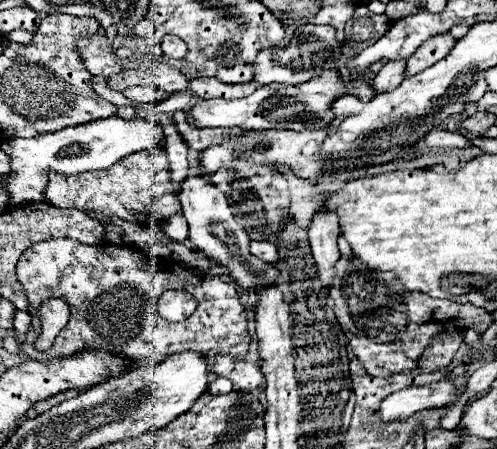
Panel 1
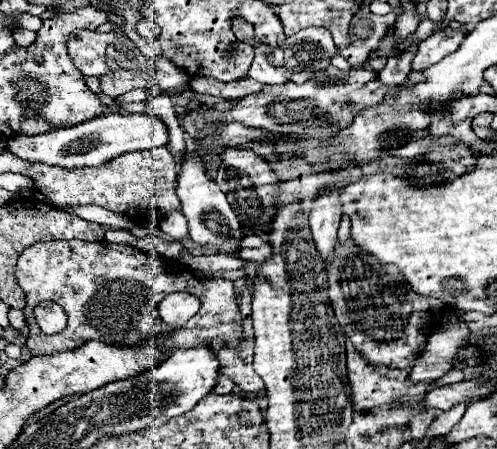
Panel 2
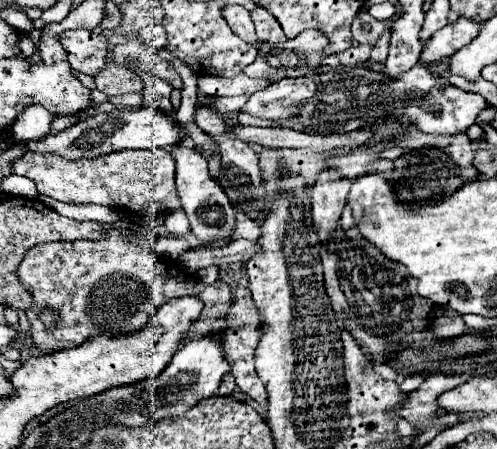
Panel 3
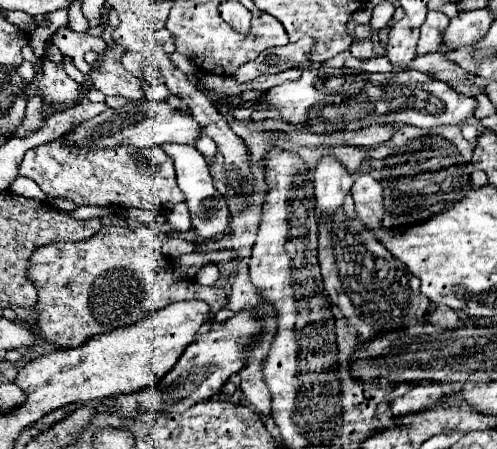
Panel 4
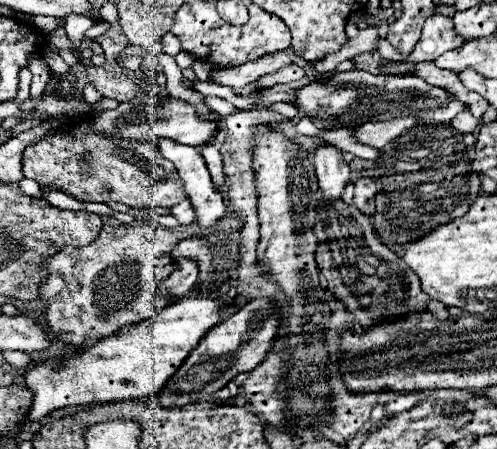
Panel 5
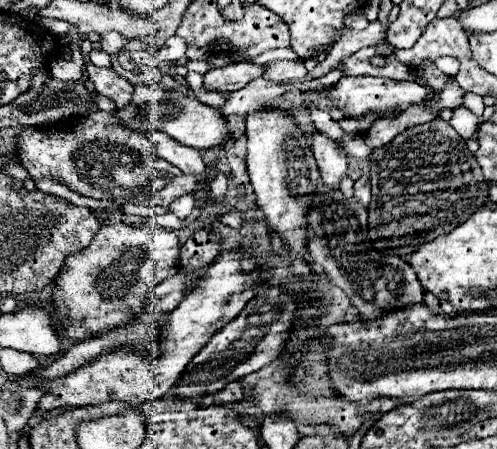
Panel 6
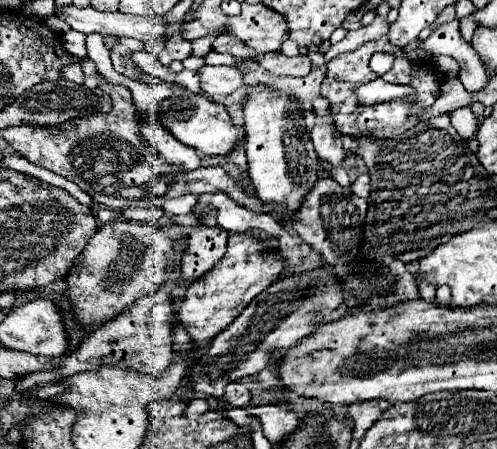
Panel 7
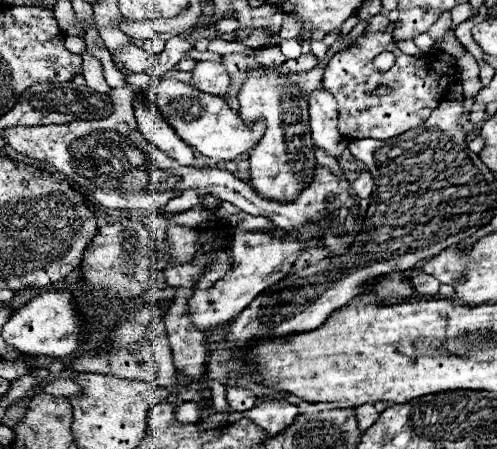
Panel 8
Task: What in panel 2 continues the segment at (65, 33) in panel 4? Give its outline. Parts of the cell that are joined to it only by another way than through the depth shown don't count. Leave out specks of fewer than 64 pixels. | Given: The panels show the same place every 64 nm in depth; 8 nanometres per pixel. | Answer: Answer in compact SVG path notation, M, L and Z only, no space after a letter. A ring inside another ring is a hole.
M80 30L74 32L68 40L68 50L72 54L72 60L84 76L104 76L110 72L110 66L106 62L106 46L120 44L120 32L92 32L92 30Z

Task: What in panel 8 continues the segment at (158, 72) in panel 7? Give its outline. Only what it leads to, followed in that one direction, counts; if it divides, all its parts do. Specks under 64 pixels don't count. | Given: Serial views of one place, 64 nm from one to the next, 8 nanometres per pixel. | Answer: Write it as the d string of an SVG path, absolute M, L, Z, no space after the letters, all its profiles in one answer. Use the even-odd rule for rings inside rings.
M130 44L128 48L120 50L116 56L118 56L118 60L124 62L124 66L130 72L146 72L158 62L156 56L150 56L148 52L144 52L144 48L140 48L136 44Z

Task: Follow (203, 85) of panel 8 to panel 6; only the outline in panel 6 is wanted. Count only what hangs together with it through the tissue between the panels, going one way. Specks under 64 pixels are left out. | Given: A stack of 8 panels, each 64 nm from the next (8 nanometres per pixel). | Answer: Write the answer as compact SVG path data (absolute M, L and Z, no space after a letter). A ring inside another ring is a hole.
M232 62L228 66L212 66L204 74L204 86L214 88L218 92L234 92L244 88L250 80L260 78L268 66L266 64L252 64L252 62Z

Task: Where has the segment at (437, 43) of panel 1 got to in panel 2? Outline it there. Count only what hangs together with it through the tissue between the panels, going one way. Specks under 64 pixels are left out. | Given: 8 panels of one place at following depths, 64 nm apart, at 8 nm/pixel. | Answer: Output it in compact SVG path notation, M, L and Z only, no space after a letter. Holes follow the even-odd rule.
M450 28L428 36L428 40L424 40L418 46L418 52L416 52L414 60L412 60L412 72L422 72L422 70L430 68L432 64L440 62L444 56L452 54L460 46L464 36L466 34L450 30Z

